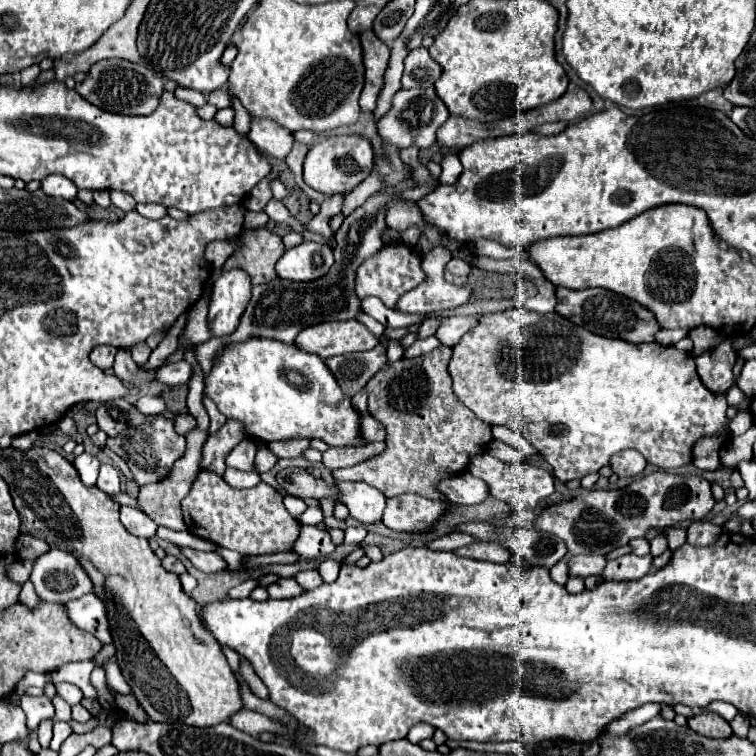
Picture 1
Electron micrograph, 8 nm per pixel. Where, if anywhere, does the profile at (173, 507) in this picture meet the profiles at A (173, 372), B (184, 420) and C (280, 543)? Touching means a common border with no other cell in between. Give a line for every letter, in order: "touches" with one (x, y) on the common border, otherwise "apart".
A: touches (190, 366)
B: touches (195, 421)
C: touches (185, 497)

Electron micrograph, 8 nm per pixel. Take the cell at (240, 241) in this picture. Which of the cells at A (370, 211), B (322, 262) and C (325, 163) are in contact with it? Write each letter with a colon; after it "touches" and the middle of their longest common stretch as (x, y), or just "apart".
A: touches (267, 282)
B: touches (275, 264)
C: apart

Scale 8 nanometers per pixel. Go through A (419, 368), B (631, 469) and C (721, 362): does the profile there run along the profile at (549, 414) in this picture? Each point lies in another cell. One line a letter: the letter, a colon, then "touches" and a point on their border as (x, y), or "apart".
A: touches (459, 397)
B: touches (629, 449)
C: touches (701, 379)

